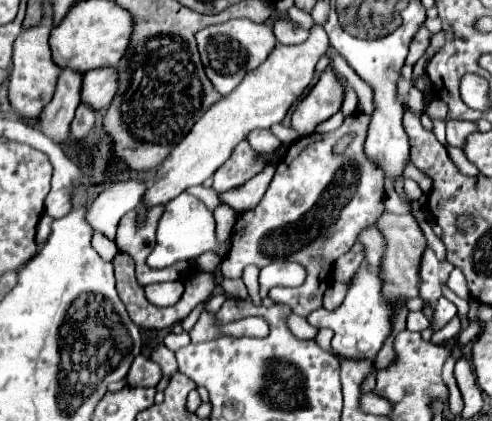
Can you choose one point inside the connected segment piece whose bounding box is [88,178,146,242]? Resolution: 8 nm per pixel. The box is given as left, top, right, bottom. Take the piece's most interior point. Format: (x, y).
(121, 196)

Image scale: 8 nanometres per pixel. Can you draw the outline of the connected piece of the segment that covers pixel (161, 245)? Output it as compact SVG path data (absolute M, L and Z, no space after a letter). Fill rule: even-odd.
M184 192L178 198L168 202L166 212L162 214L162 218L158 222L156 248L148 256L148 262L154 268L162 268L162 266L172 266L174 262L180 262L180 260L198 258L204 252L214 252L222 258L228 254L228 250L230 250L230 240L226 240L226 242L216 240L216 222L214 222L214 216L210 214L210 210L206 208L206 204L202 200L198 200L196 196Z

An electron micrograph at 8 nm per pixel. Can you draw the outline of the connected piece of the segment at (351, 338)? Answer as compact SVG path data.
M360 266L350 280L344 302L334 312L328 312L326 308L319 308L308 316L308 322L312 326L328 326L334 330L332 348L340 356L374 358L380 352L380 348L384 346L384 342L388 340L388 336L392 334L394 306L384 300L382 284L384 284L384 280L380 278L378 272L370 272L368 266Z

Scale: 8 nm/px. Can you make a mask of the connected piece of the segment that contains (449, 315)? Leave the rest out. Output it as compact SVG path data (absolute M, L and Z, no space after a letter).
M440 298L434 306L434 320L432 320L432 330L440 330L446 322L450 322L456 316L456 306L448 298Z

